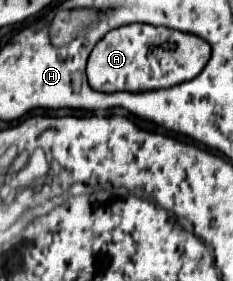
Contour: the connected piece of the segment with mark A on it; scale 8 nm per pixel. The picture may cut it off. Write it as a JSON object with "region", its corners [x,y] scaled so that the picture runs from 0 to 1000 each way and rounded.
{"region":[[[554,82],[468,110],[399,174],[373,224],[373,281],[391,317],[433,331],[614,331],[648,317],[708,317],[820,288],[897,217],[906,167],[845,125],[665,96],[631,82]]]}

